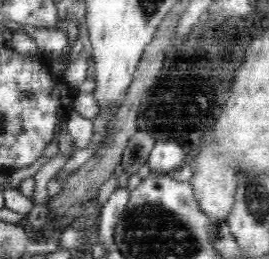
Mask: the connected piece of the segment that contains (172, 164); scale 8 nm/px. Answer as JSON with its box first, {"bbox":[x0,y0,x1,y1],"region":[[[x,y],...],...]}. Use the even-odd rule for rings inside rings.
{"bbox":[148,140,188,174],"region":[[[175,140],[156,141],[148,163],[151,172],[171,174],[183,166],[188,156],[188,150],[177,144]]]}

